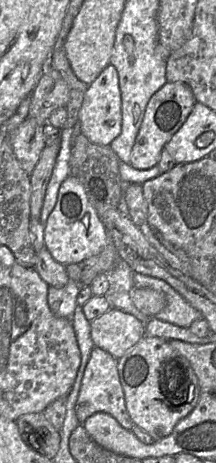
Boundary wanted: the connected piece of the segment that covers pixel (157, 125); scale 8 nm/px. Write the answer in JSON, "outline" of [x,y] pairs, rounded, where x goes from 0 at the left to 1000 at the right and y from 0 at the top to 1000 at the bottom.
{"outline":[[[769,177],[713,201],[681,225],[657,268],[606,324],[597,354],[644,367],[731,356],[745,326],[861,261],[907,220],[889,194],[847,177]]]}

